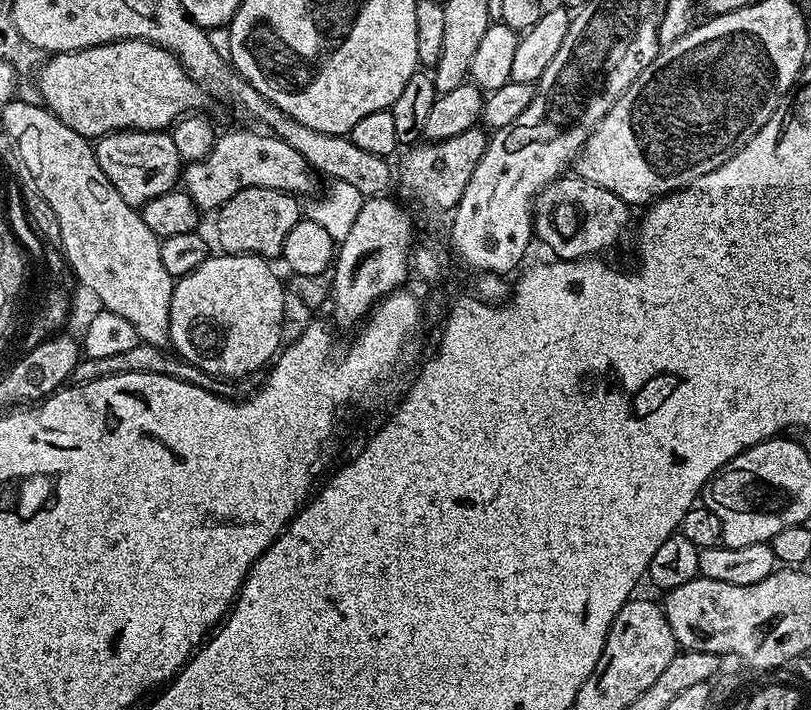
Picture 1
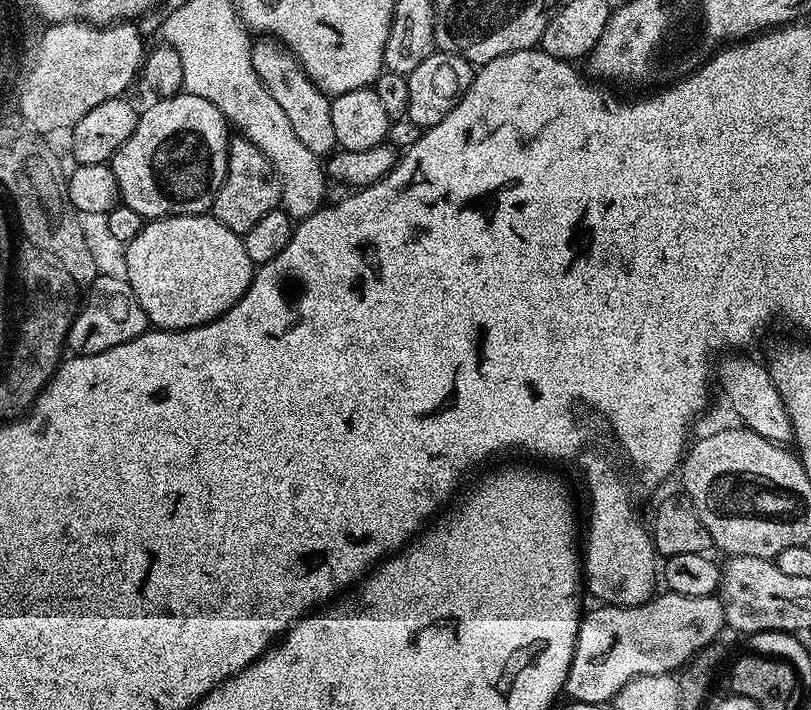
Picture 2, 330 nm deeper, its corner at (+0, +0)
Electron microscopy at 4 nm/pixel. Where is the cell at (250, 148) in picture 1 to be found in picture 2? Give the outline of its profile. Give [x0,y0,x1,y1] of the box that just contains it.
[110,90,230,220]

